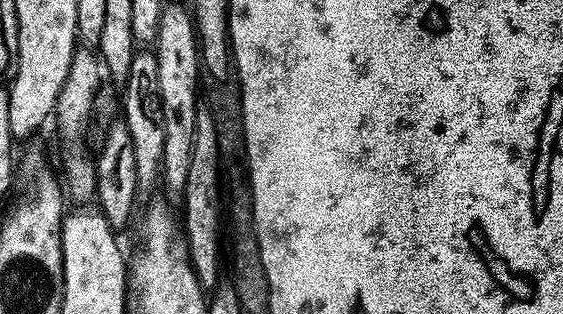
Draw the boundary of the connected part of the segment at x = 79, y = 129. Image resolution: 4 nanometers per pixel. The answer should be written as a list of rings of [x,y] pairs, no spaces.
[[[83,46],[76,47],[75,56],[69,66],[69,74],[65,78],[65,86],[61,86],[61,94],[57,98],[53,113],[53,120],[59,123],[60,138],[67,140],[63,144],[61,180],[65,185],[66,195],[70,199],[72,196],[79,206],[90,205],[96,199],[95,187],[99,177],[95,172],[96,161],[92,157],[91,160],[87,157],[87,148],[79,139],[86,134],[87,123],[91,120],[91,107],[95,104],[95,91],[99,88],[99,68],[101,72],[101,64],[94,51]]]

